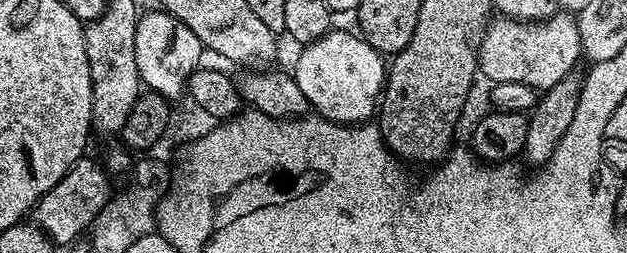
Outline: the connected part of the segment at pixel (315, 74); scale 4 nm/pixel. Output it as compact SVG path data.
M331 30L315 42L304 45L291 67L293 81L303 90L316 115L336 124L363 124L378 111L387 75L387 60L382 53L353 32Z

